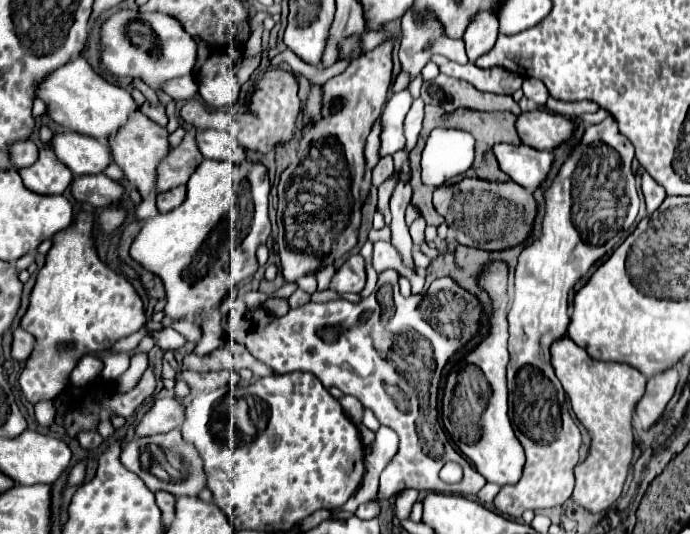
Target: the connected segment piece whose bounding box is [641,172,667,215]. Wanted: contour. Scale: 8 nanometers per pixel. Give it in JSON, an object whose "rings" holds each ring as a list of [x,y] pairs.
{"rings":[[[647,172],[641,174],[641,189],[643,189],[645,203],[647,203],[647,213],[651,215],[663,203],[663,199],[667,197],[665,189],[655,179],[651,179]]]}

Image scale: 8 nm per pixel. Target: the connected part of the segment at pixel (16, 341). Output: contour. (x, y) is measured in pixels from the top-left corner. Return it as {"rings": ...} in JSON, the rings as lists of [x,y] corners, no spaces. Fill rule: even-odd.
{"rings":[[[15,329],[13,333],[13,347],[11,347],[11,355],[13,359],[17,361],[27,361],[29,355],[33,353],[35,349],[35,339],[31,333],[27,333],[25,329]]]}

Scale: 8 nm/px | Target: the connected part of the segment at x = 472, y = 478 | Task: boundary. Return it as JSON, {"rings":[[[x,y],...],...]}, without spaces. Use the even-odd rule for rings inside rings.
{"rings":[[[395,271],[379,273],[377,291],[361,303],[351,303],[343,299],[329,303],[311,301],[307,305],[291,309],[283,317],[273,317],[265,309],[249,309],[243,317],[241,327],[237,331],[229,331],[231,339],[227,341],[227,345],[239,343],[247,347],[255,359],[271,365],[279,375],[291,371],[311,371],[327,389],[337,387],[343,393],[361,399],[361,403],[375,413],[381,425],[391,427],[399,435],[399,451],[381,473],[379,497],[395,497],[405,487],[419,489],[425,493],[451,493],[463,497],[477,495],[479,489],[487,483],[485,477],[481,477],[471,467],[471,463],[453,449],[439,421],[439,387],[445,375],[445,367],[451,363],[451,359],[455,359],[455,343],[447,343],[447,339],[443,339],[443,335],[439,335],[439,331],[435,331],[435,327],[427,323],[425,295],[405,299],[399,293],[397,279],[399,275]],[[437,437],[443,443],[443,449],[437,449]],[[447,461],[455,461],[463,467],[463,479],[455,485],[447,485],[439,479],[439,471]]]}

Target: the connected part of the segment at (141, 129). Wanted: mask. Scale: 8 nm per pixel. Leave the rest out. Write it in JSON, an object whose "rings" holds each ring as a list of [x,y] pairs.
{"rings":[[[135,111],[135,115],[131,115],[131,123],[127,123],[127,127],[123,127],[123,131],[119,131],[115,139],[111,139],[109,147],[111,147],[111,153],[115,155],[115,163],[123,169],[124,178],[131,185],[136,186],[142,196],[143,203],[137,207],[135,212],[137,220],[146,220],[151,215],[157,215],[156,197],[153,193],[155,193],[159,161],[165,159],[171,151],[169,131],[165,127],[159,127],[155,121],[145,117],[141,111]]]}

